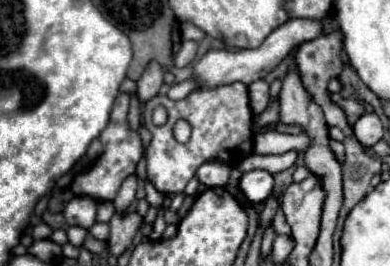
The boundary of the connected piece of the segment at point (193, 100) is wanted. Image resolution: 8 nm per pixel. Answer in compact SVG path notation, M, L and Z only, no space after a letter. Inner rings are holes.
M231 83L231 85L219 85L213 89L195 89L181 101L173 101L169 97L157 95L149 103L145 103L143 109L143 119L145 127L151 131L151 143L145 151L147 159L147 179L155 185L157 191L161 193L177 193L183 191L189 179L195 175L199 165L205 161L223 161L223 163L237 163L245 155L249 155L249 145L251 143L251 107L249 107L249 95L247 87L243 83ZM163 105L169 113L169 119L165 125L155 127L151 117L153 117L153 107ZM177 119L189 121L193 127L191 141L189 143L177 143L173 137L173 125Z

